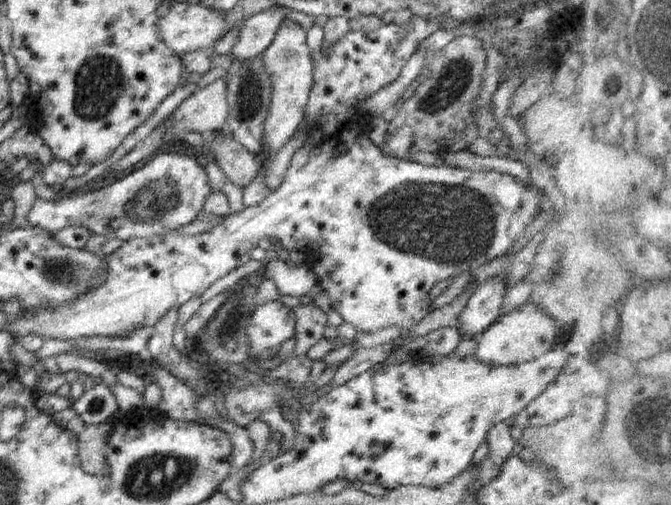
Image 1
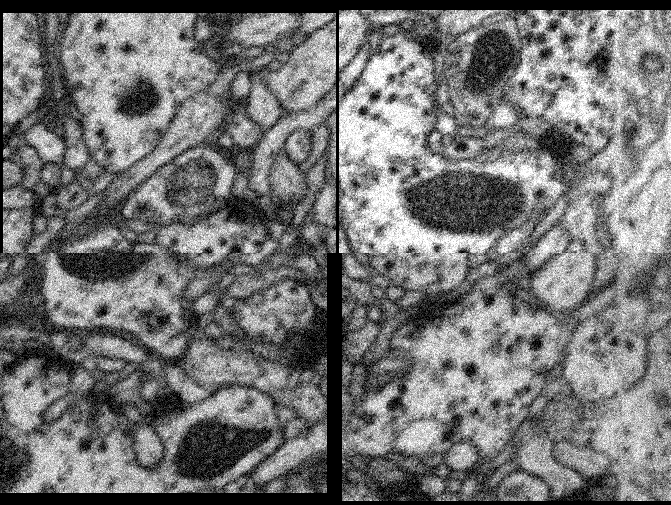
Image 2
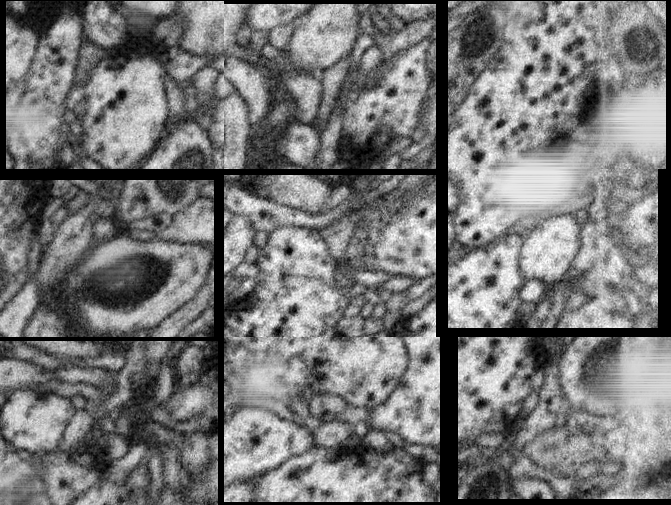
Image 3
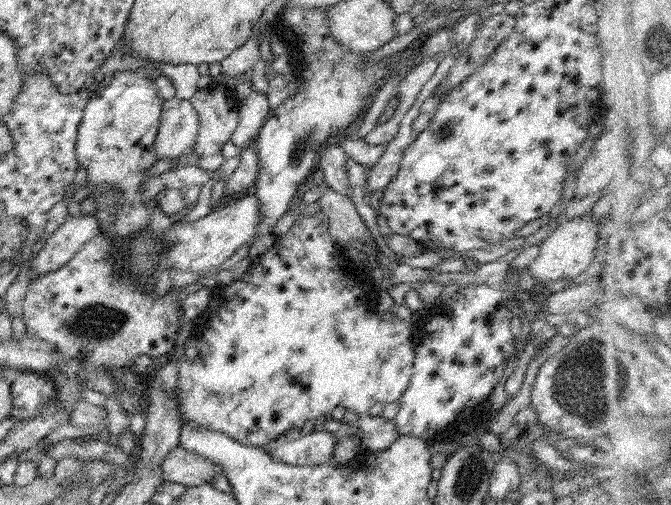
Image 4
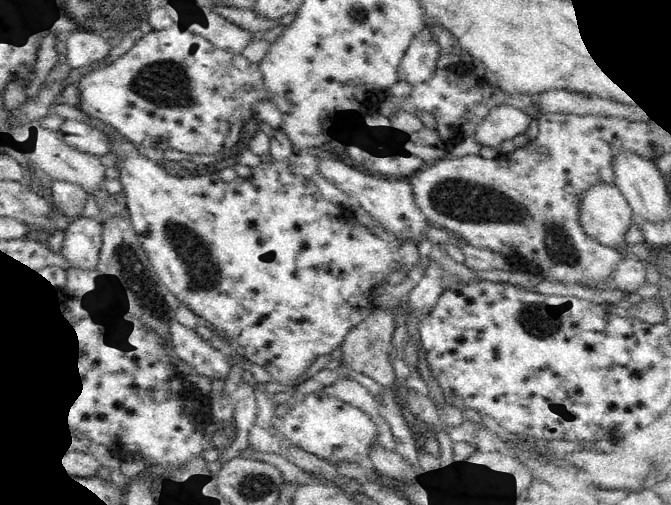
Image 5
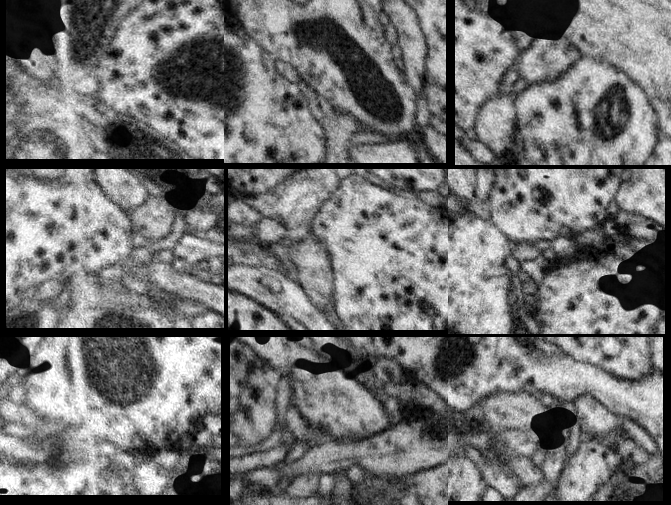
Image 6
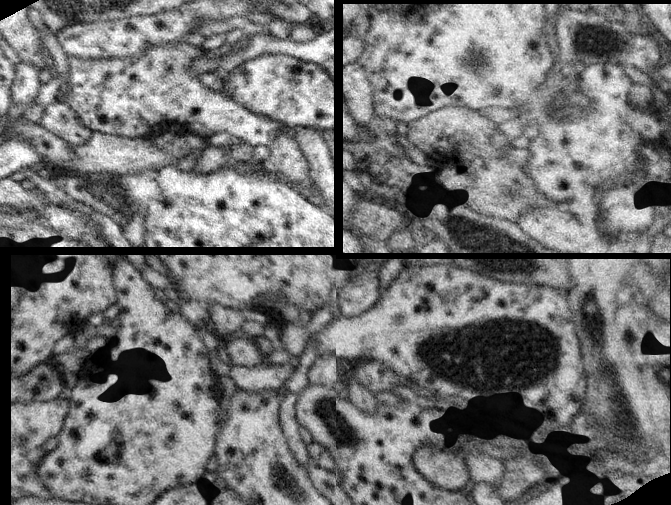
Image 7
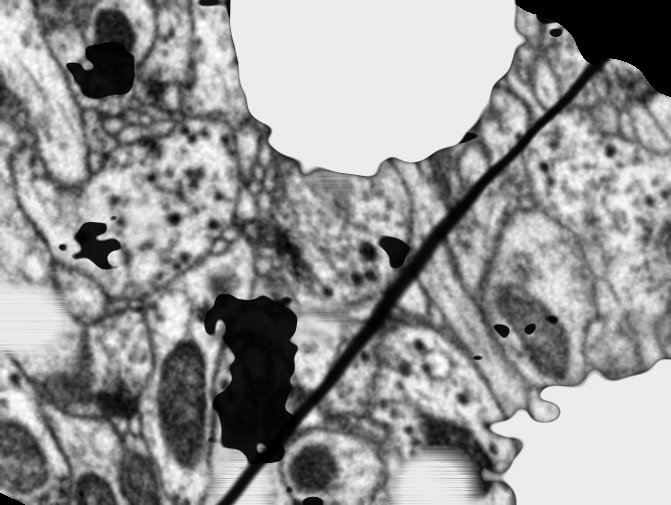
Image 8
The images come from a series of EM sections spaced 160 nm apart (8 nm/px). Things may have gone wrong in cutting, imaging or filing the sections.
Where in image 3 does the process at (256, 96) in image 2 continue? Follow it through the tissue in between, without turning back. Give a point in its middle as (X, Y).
(230, 159)

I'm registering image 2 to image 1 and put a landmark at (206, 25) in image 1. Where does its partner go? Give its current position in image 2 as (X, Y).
(240, 28)

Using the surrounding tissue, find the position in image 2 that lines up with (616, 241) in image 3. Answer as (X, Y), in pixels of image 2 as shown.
(639, 253)

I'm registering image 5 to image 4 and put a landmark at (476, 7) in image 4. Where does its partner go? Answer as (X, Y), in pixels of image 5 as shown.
(656, 288)

